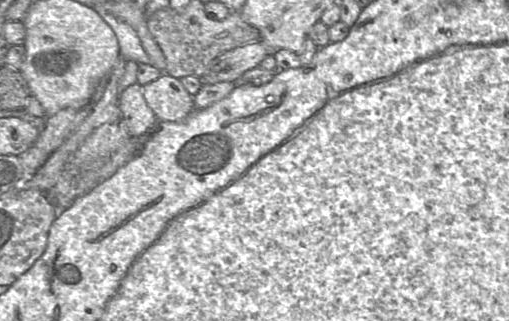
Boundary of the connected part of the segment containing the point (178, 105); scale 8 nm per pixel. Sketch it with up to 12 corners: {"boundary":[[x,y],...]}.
{"boundary":[[167,73],[142,87],[158,121],[195,109],[180,79]]}

